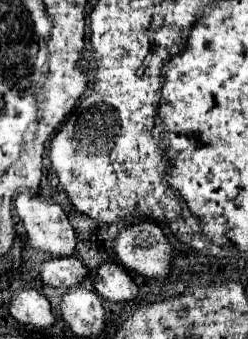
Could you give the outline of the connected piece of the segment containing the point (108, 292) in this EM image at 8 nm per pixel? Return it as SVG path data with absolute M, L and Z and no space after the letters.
M102 263L94 275L94 287L102 299L114 303L132 301L140 291L128 271L118 263Z

